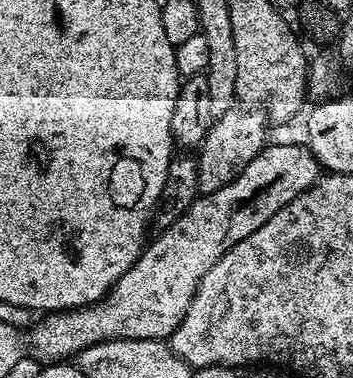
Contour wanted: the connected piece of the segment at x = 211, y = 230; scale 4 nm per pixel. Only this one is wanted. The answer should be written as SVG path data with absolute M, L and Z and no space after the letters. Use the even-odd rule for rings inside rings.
M268 143L229 186L199 195L181 218L144 247L137 262L129 266L103 299L86 308L68 308L65 312L44 315L40 324L32 323L29 328L32 354L43 360L39 362L63 362L106 340L166 341L181 326L197 294L197 286L201 286L201 278L237 242L265 226L277 210L312 188L319 179L321 169L317 158L310 148L299 144Z

